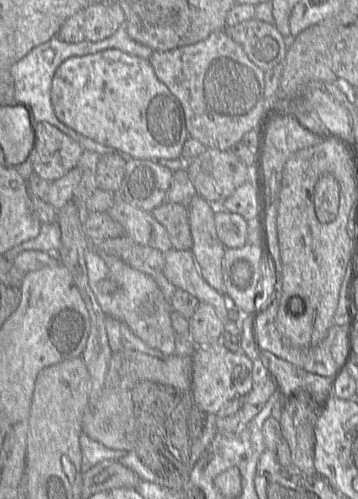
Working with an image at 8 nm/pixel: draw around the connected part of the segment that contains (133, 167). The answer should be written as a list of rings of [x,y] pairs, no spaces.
[[[129,159],[120,195],[131,205],[151,212],[165,201],[173,173],[154,160]]]

